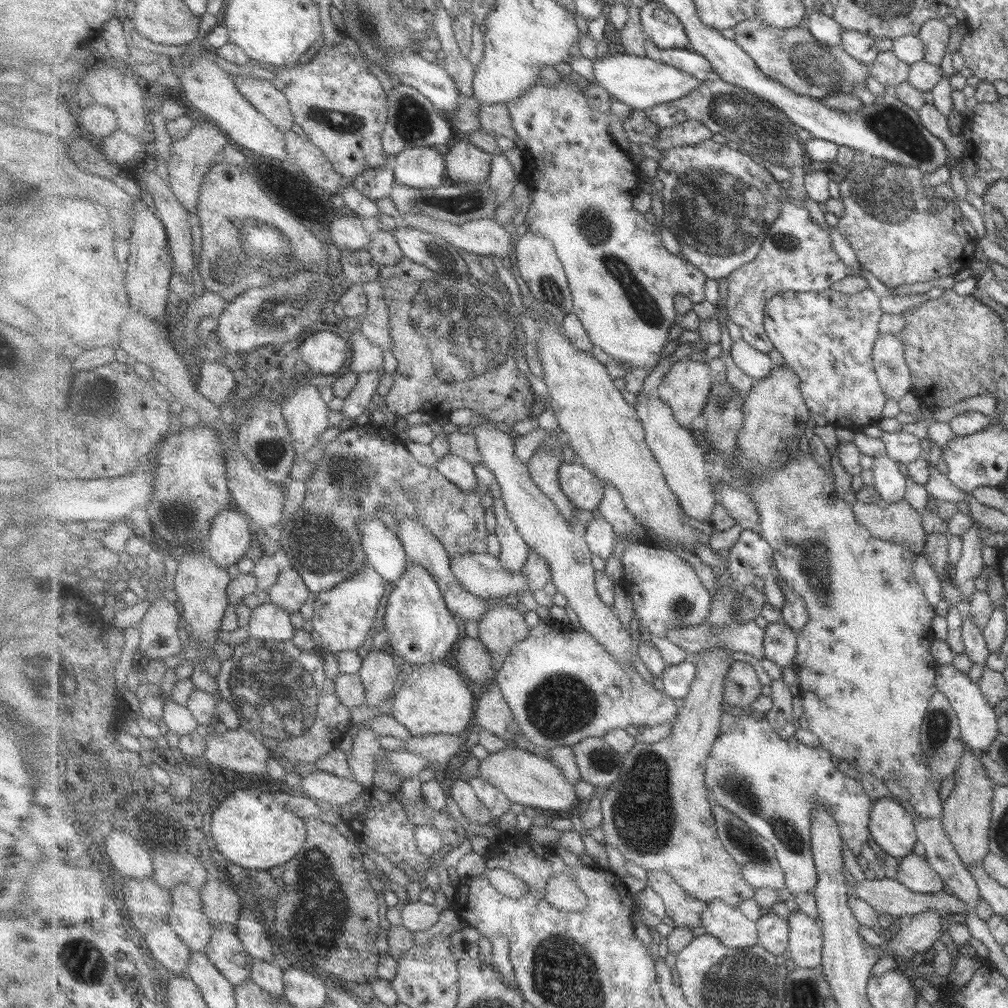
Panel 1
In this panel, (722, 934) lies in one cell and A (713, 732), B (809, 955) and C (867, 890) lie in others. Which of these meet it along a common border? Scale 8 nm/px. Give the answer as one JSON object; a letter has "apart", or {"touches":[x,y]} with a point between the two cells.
{"A":{"touches":[724,901]},"B":"apart","C":"apart"}

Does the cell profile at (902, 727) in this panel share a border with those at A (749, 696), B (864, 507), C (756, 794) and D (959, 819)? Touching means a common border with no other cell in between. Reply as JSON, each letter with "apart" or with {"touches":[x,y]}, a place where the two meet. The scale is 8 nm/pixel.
{"A":"apart","B":{"touches":[878,536]},"C":{"touches":[826,749]},"D":{"touches":[943,810]}}

